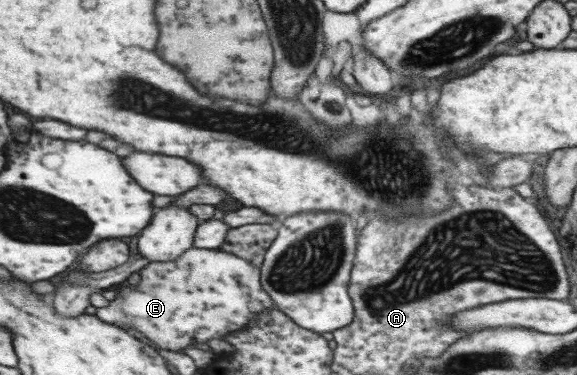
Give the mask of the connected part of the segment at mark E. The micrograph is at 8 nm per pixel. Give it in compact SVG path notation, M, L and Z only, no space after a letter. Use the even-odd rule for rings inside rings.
M194 247L178 260L151 262L139 274L142 284L135 289L127 284L117 286L118 296L108 306L97 308L95 314L104 322L129 332L130 328L144 330L146 338L164 350L183 351L198 342L206 344L212 338L244 330L250 320L257 320L262 313L277 308L277 302L262 287L261 267L221 249ZM190 310L192 314L182 314ZM208 314L212 316L206 318ZM212 320L218 324L212 324Z

